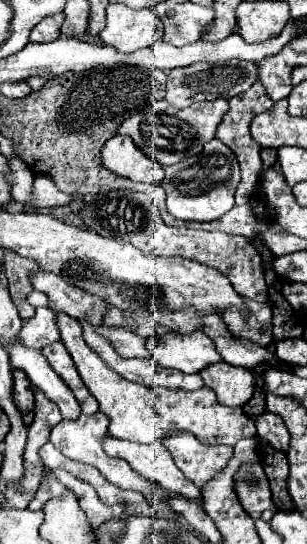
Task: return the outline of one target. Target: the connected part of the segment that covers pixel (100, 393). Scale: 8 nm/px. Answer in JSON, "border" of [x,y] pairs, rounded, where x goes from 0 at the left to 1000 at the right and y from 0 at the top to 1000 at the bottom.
{"border":[[[179,588],[199,610],[199,629],[231,651],[244,676],[277,702],[283,717],[322,739],[322,757],[355,768],[355,798],[401,809],[498,816],[524,813],[537,794],[557,790],[616,790],[661,816],[746,816],[765,820],[792,805],[824,805],[837,798],[831,772],[792,757],[785,746],[726,746],[707,739],[700,721],[681,713],[648,713],[629,721],[609,717],[550,717],[550,713],[479,713],[394,695],[362,680],[316,647],[270,632],[264,603],[251,588]]]}

